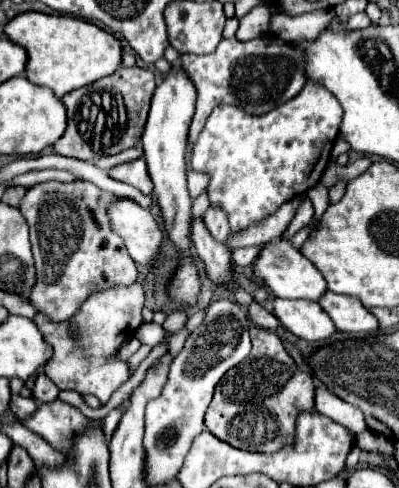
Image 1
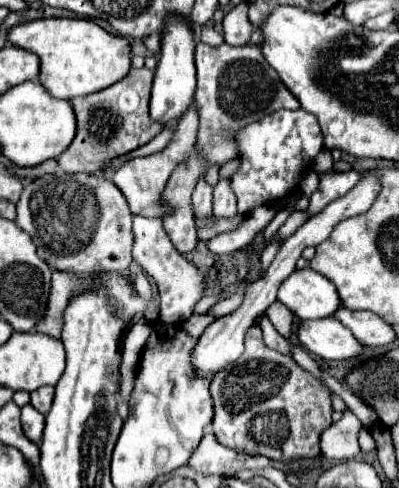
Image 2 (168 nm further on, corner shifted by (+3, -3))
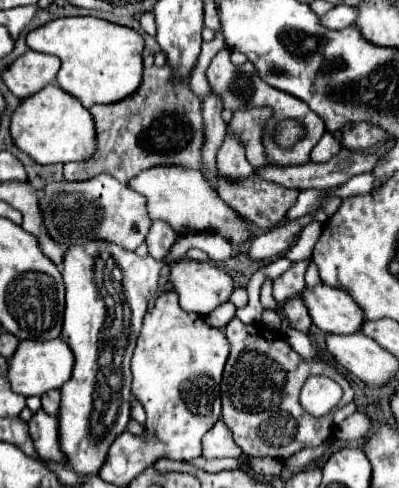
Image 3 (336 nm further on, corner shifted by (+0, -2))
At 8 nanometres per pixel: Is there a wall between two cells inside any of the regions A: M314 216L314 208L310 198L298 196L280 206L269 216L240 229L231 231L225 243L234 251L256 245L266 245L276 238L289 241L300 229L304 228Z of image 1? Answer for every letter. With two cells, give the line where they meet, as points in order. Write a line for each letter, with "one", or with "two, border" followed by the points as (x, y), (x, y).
A: two, border (304, 196), (299, 201), (290, 221), (280, 234), (281, 237)

